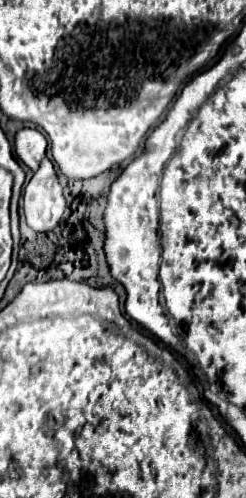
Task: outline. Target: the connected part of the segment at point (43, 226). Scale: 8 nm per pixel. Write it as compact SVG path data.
M49 158L41 162L31 182L25 186L23 212L27 224L37 232L49 232L59 226L65 212L63 188L57 180L57 172Z

